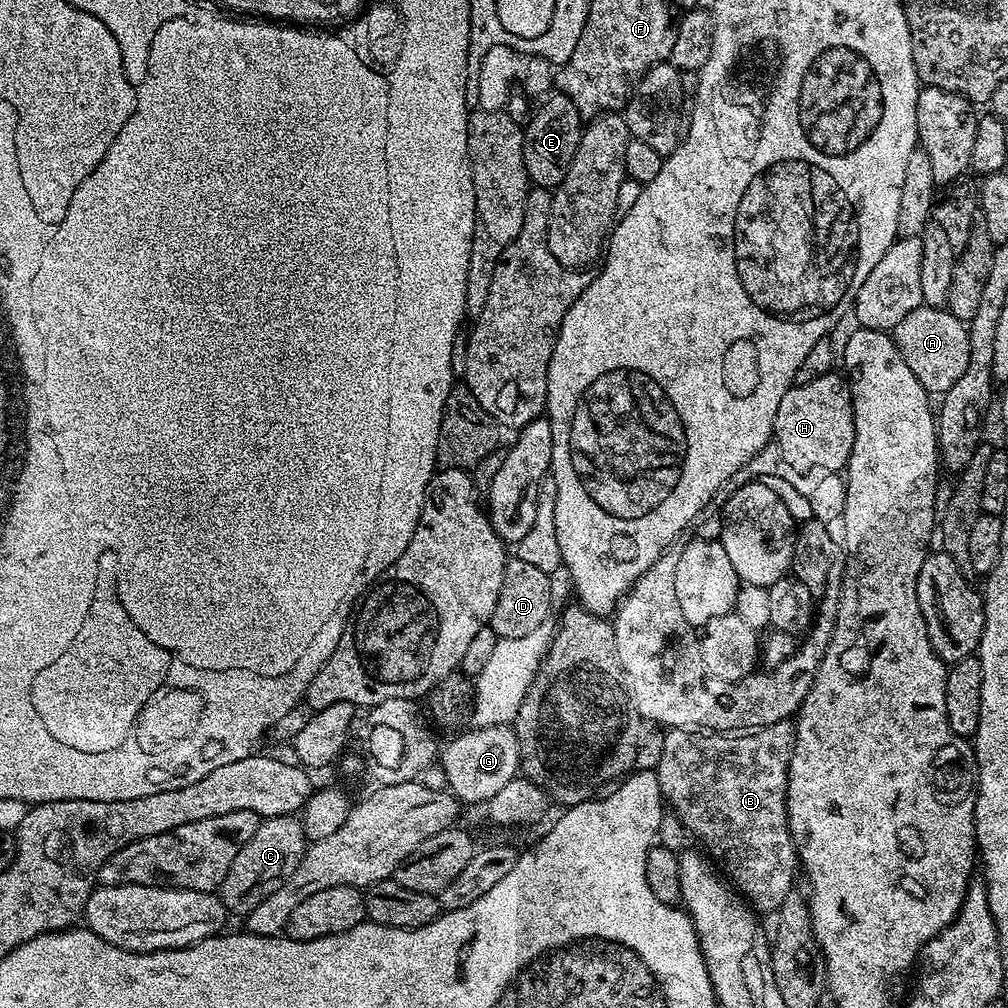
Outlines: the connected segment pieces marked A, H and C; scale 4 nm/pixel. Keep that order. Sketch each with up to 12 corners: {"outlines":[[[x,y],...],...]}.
{"outlines":[[[910,310],[890,335],[910,374],[943,394],[966,374],[967,323]],[[829,374],[778,402],[779,459],[843,473],[854,446],[852,393]],[[295,815],[261,819],[218,895],[254,910],[294,874],[306,837]]]}

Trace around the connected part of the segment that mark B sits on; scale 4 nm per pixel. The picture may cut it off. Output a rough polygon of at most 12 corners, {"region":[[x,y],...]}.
{"region":[[793,721],[669,728],[661,796],[757,913],[798,864]]}

